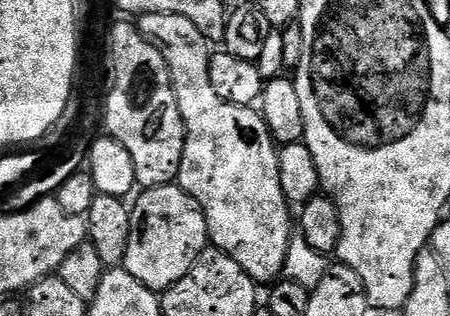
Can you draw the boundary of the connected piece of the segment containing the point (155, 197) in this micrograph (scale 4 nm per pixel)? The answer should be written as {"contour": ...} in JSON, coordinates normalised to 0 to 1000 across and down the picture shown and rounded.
{"contour":[[[393,579],[327,595],[313,611],[316,623],[296,639],[287,661],[291,690],[291,750],[284,753],[282,804],[276,845],[320,905],[340,911],[344,927],[358,930],[378,911],[436,829],[436,816],[462,782],[462,737],[458,728],[458,693],[449,674],[449,655],[407,595],[398,595]]]}

